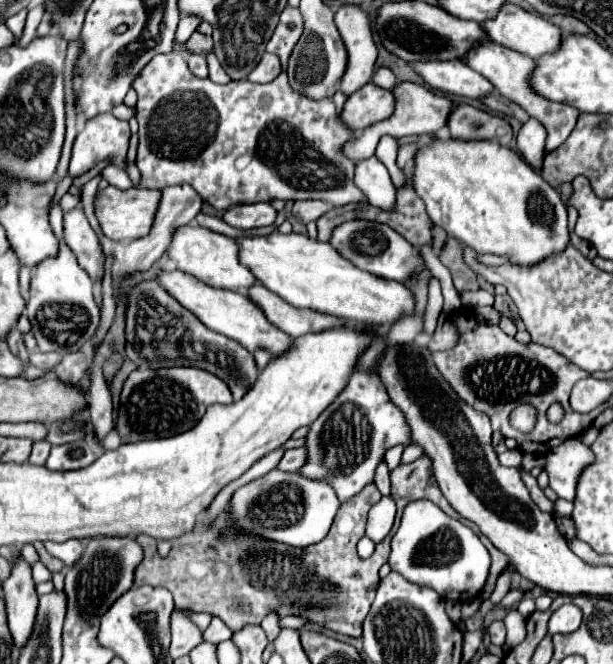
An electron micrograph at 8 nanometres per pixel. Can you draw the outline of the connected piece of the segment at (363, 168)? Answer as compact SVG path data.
M376 157L356 163L354 185L366 195L370 205L380 209L392 209L396 201L396 187L388 175L388 169Z

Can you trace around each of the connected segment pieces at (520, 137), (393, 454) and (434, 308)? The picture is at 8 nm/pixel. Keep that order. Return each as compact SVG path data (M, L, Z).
M536 119L524 123L516 135L518 153L532 165L534 171L540 171L544 159L544 141L546 141L546 131Z
M392 447L392 449L388 449L388 453L384 455L384 461L386 461L386 465L388 465L388 469L390 469L390 471L392 471L392 469L396 469L396 467L400 465L402 451L404 451L404 447Z
M432 279L430 281L430 287L428 287L428 305L426 305L426 321L424 321L424 333L428 337L434 335L434 329L436 329L436 321L438 321L440 311L442 311L440 283L438 283L438 279Z

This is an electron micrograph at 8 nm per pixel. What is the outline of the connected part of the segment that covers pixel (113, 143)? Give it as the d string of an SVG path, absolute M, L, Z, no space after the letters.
M112 113L94 117L90 121L86 121L86 127L76 135L74 147L72 147L72 159L70 159L70 177L76 179L80 175L84 175L86 171L90 171L94 165L108 161L110 165L122 167L128 173L134 187L138 187L140 183L140 172L136 164L128 162L126 159L126 151L128 151L128 139L130 139L130 127L128 121L120 121L116 119Z

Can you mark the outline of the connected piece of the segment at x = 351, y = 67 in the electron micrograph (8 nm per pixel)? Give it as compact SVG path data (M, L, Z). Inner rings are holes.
M342 5L336 11L334 21L348 51L348 65L340 89L346 95L352 95L368 83L374 73L376 45L372 37L372 19L360 5Z

